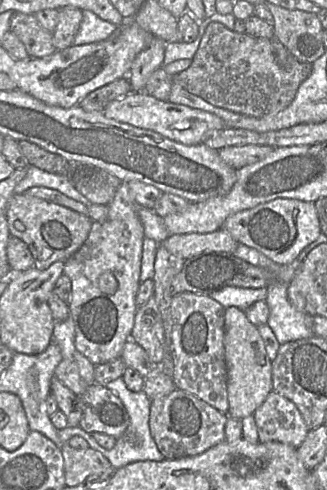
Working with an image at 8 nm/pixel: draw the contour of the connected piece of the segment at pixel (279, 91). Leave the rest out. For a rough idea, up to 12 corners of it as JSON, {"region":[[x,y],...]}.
{"region":[[212,22],[172,77],[215,107],[263,118],[311,68],[272,40]]}

